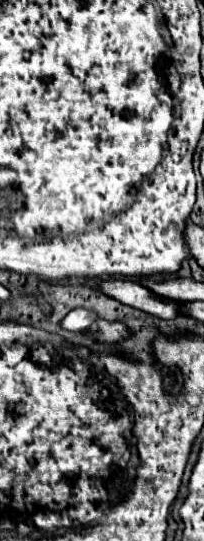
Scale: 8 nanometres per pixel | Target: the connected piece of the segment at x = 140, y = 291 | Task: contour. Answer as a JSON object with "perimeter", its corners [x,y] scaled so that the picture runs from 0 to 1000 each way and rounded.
{"perimeter":[[[505,519],[485,523],[485,534],[583,560],[662,567],[779,590],[848,590],[877,582],[877,564],[858,556],[760,545],[662,519]]]}

